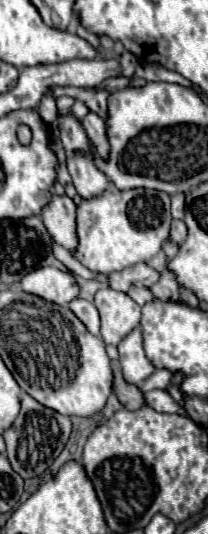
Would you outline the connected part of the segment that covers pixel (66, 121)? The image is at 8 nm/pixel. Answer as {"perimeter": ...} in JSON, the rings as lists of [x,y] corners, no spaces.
{"perimeter":[[[73,115],[59,117],[51,125],[51,129],[55,135],[59,135],[59,139],[65,147],[67,169],[71,173],[77,193],[83,199],[103,193],[109,187],[109,179],[101,169],[97,169],[97,165],[93,161],[95,155],[91,151],[91,143],[89,143],[89,137],[87,137],[87,131],[85,131],[81,119],[77,119]]]}

